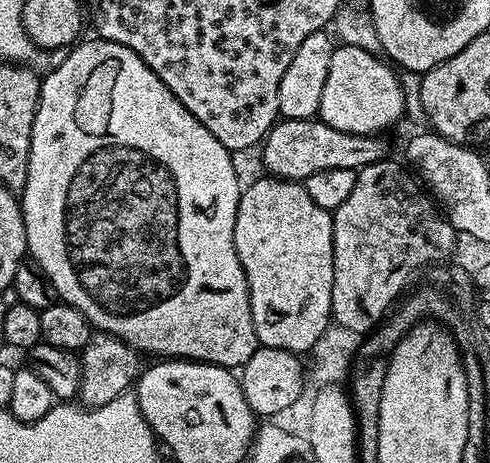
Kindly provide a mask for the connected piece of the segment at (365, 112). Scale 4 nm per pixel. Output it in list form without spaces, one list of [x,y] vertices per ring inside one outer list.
[[[344,43],[334,47],[319,113],[324,124],[347,134],[372,136],[384,133],[384,128],[404,116],[404,92],[398,73],[380,55]]]

